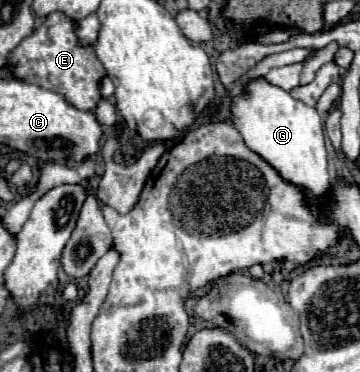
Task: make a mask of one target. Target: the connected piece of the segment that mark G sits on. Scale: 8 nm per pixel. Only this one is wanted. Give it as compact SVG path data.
M259 77L243 87L243 95L231 97L231 121L243 135L245 145L273 165L283 179L301 185L309 199L329 193L331 177L327 171L325 135L315 107L293 99L281 87Z

